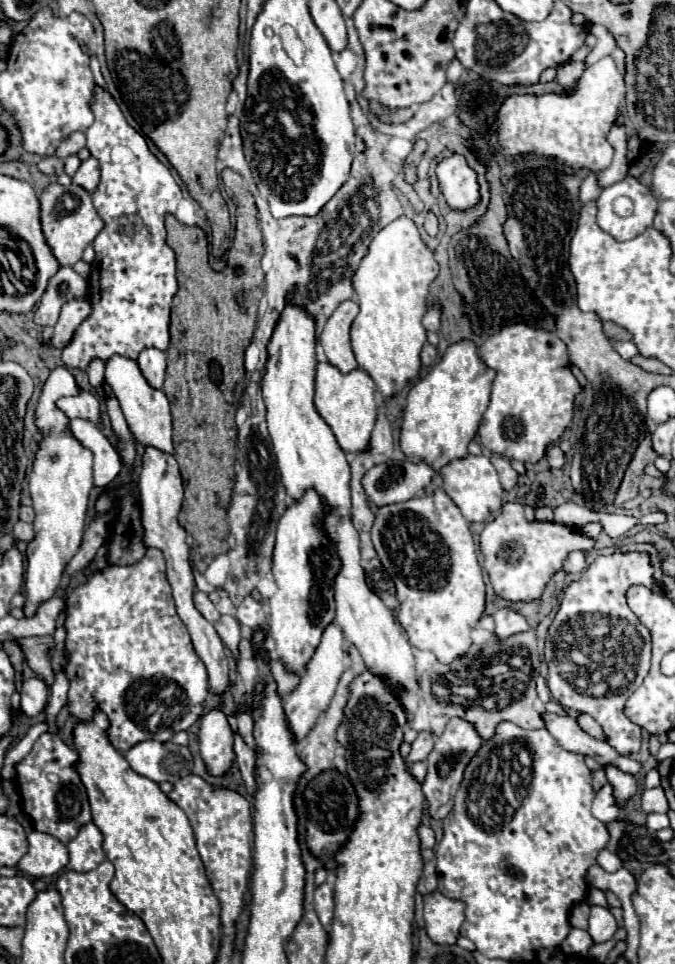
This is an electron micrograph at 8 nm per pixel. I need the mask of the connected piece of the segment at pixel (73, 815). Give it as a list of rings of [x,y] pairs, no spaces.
[[[45,732],[33,744],[31,752],[15,764],[15,778],[19,784],[23,810],[31,816],[37,832],[55,836],[59,842],[71,842],[79,828],[91,822],[91,810],[85,786],[75,770],[77,752],[69,748],[57,734]]]

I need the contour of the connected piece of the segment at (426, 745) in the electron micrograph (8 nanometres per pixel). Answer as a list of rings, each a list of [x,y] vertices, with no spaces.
[[[419,732],[415,742],[411,744],[411,752],[409,752],[409,758],[405,758],[405,762],[413,764],[413,762],[427,760],[431,750],[433,750],[433,734],[431,732]]]

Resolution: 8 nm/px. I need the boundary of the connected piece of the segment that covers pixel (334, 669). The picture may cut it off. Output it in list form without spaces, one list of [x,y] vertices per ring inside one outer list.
[[[329,624],[329,628],[325,628],[325,632],[323,632],[321,644],[317,646],[317,652],[313,654],[311,662],[307,664],[307,672],[305,672],[301,684],[283,702],[285,720],[287,720],[287,726],[289,726],[295,742],[303,740],[307,736],[307,732],[315,726],[317,718],[327,710],[327,706],[333,698],[333,692],[337,688],[337,682],[343,674],[343,658],[345,658],[343,632],[335,624]]]

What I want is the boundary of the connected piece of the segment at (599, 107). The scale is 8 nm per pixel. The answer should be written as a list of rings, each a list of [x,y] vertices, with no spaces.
[[[611,56],[601,58],[589,66],[575,94],[543,94],[543,96],[511,96],[505,100],[499,112],[499,144],[509,156],[515,154],[545,154],[571,168],[605,170],[611,164],[613,148],[605,140],[613,120],[617,118],[617,108],[625,100],[623,74],[617,70]]]

